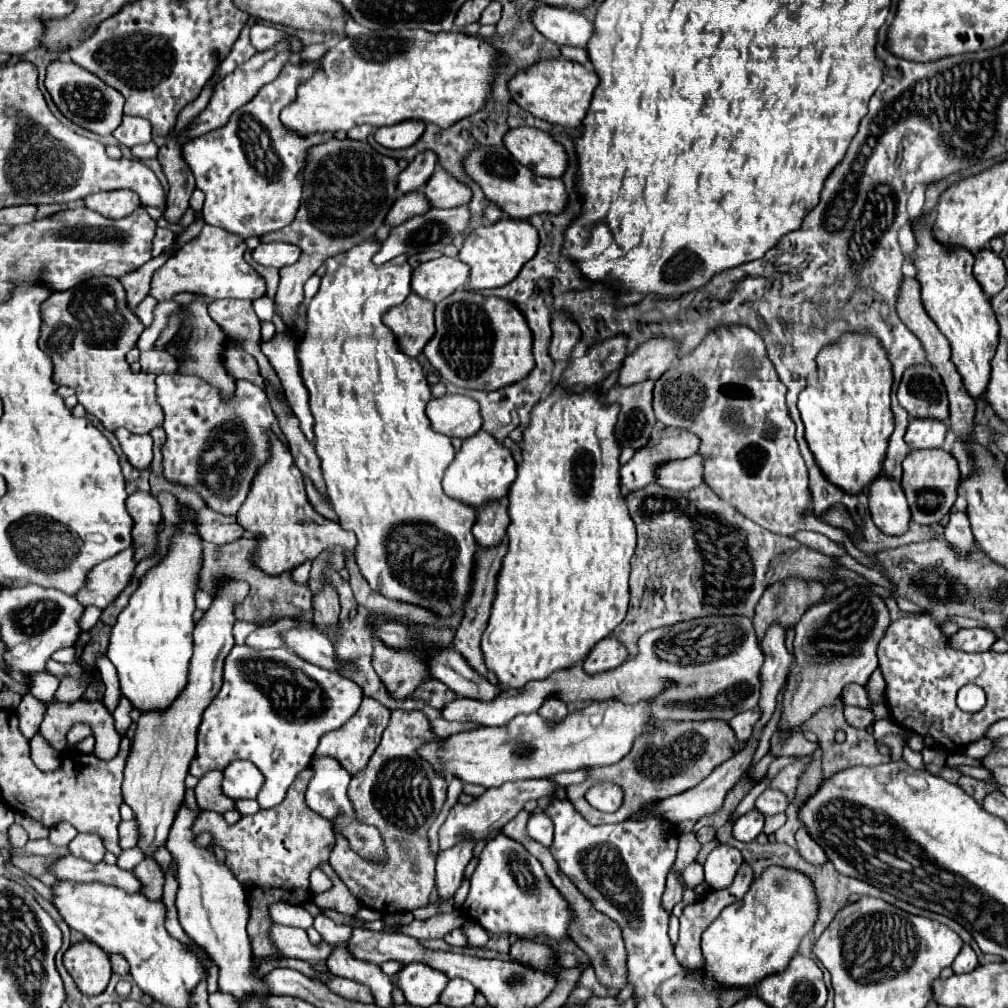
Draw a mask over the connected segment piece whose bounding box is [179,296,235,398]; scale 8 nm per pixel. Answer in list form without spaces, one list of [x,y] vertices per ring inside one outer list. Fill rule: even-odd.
[[[199,296],[193,304],[189,306],[183,306],[185,312],[189,312],[189,320],[185,320],[183,324],[185,326],[191,326],[193,328],[193,340],[189,342],[189,350],[187,350],[187,356],[183,362],[179,362],[179,372],[181,374],[195,374],[195,376],[201,376],[203,380],[207,380],[211,386],[219,388],[221,394],[225,398],[233,396],[233,390],[235,390],[235,378],[231,378],[225,370],[225,366],[221,364],[221,346],[225,344],[225,334],[221,332],[221,328],[217,328],[217,324],[213,324],[211,316],[207,314],[207,298],[205,296]]]

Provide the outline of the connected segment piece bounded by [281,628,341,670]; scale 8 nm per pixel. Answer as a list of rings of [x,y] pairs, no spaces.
[[[293,628],[289,632],[283,632],[281,638],[303,660],[309,660],[325,670],[339,670],[341,668],[335,658],[335,646],[331,644],[331,640],[323,632]]]

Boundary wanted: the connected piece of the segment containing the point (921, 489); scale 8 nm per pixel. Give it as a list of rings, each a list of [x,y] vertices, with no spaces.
[[[929,448],[929,450],[913,450],[903,460],[903,492],[907,496],[913,522],[929,526],[941,522],[949,510],[955,504],[957,488],[961,482],[957,460],[951,452],[945,452],[943,448]]]

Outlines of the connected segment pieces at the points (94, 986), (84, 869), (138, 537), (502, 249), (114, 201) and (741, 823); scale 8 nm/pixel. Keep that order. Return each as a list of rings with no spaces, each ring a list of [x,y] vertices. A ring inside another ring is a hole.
[[[89,940],[73,944],[65,952],[63,962],[85,996],[97,996],[107,988],[111,978],[111,962],[109,954],[105,954],[97,944]]]
[[[65,856],[65,858],[59,858],[55,864],[47,866],[47,870],[49,870],[49,874],[57,876],[59,880],[103,882],[103,884],[123,888],[127,892],[139,892],[141,890],[139,880],[129,870],[121,870],[119,866],[109,866],[105,862],[91,864],[91,862],[85,862],[81,858]]]
[[[135,492],[127,498],[127,510],[133,518],[133,550],[135,562],[141,562],[157,550],[157,526],[163,520],[159,502],[149,492]]]
[[[503,218],[491,226],[479,226],[471,230],[467,240],[463,242],[463,248],[459,250],[459,260],[471,266],[469,284],[473,290],[497,288],[515,280],[523,264],[535,256],[537,246],[539,246],[537,230],[527,220]]]
[[[113,190],[113,192],[99,192],[87,196],[85,206],[107,216],[107,218],[125,218],[139,208],[139,196],[129,190]]]
[[[757,810],[747,812],[733,824],[733,838],[737,838],[739,842],[753,842],[763,830],[763,818],[765,816],[761,816],[761,812]]]

